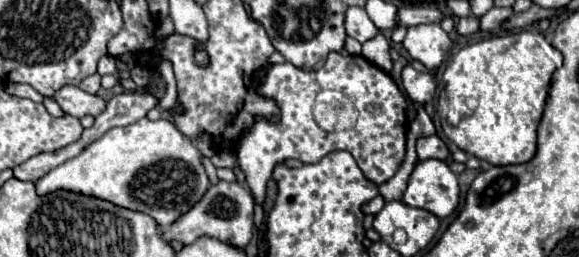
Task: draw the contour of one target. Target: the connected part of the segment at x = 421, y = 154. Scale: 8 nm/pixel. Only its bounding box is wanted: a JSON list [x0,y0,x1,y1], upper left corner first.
[416,135,450,161]

